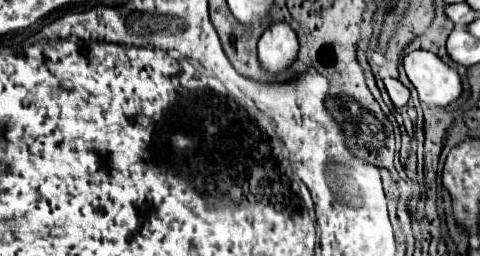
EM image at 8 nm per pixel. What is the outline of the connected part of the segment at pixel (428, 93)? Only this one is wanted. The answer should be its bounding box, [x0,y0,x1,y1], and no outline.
[403,51,461,105]

